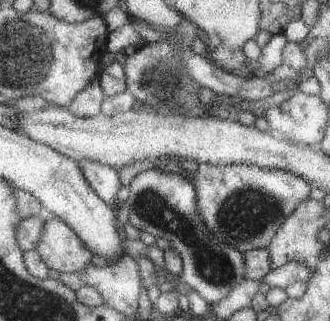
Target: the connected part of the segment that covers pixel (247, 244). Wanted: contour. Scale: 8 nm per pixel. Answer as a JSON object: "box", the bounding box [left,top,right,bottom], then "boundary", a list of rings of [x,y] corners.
{"box":[193,163,312,254],"boundary":[[[200,163],[193,184],[197,189],[199,212],[210,233],[243,254],[267,247],[285,217],[296,210],[312,188],[308,181],[293,173],[237,163]]]}

